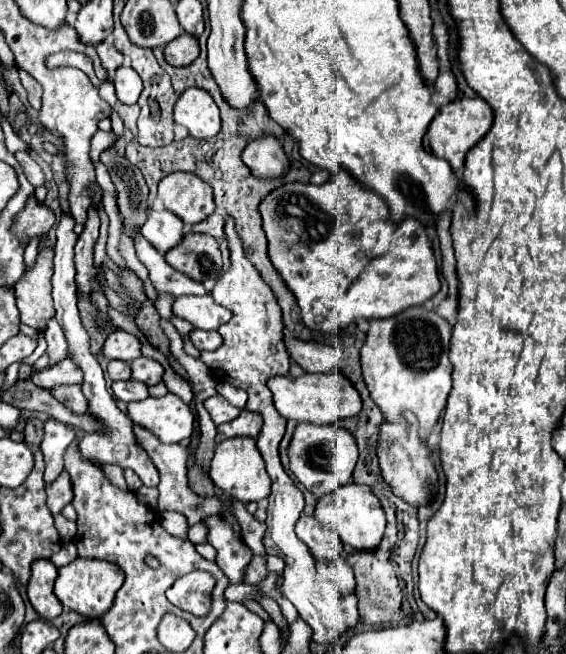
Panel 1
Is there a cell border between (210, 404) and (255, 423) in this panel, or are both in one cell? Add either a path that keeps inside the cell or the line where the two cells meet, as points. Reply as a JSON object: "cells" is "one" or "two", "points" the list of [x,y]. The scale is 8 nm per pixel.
{"cells":"two","points":[[219,426],[223,423],[229,423],[229,421],[233,421],[233,419],[236,419],[242,410]]}

